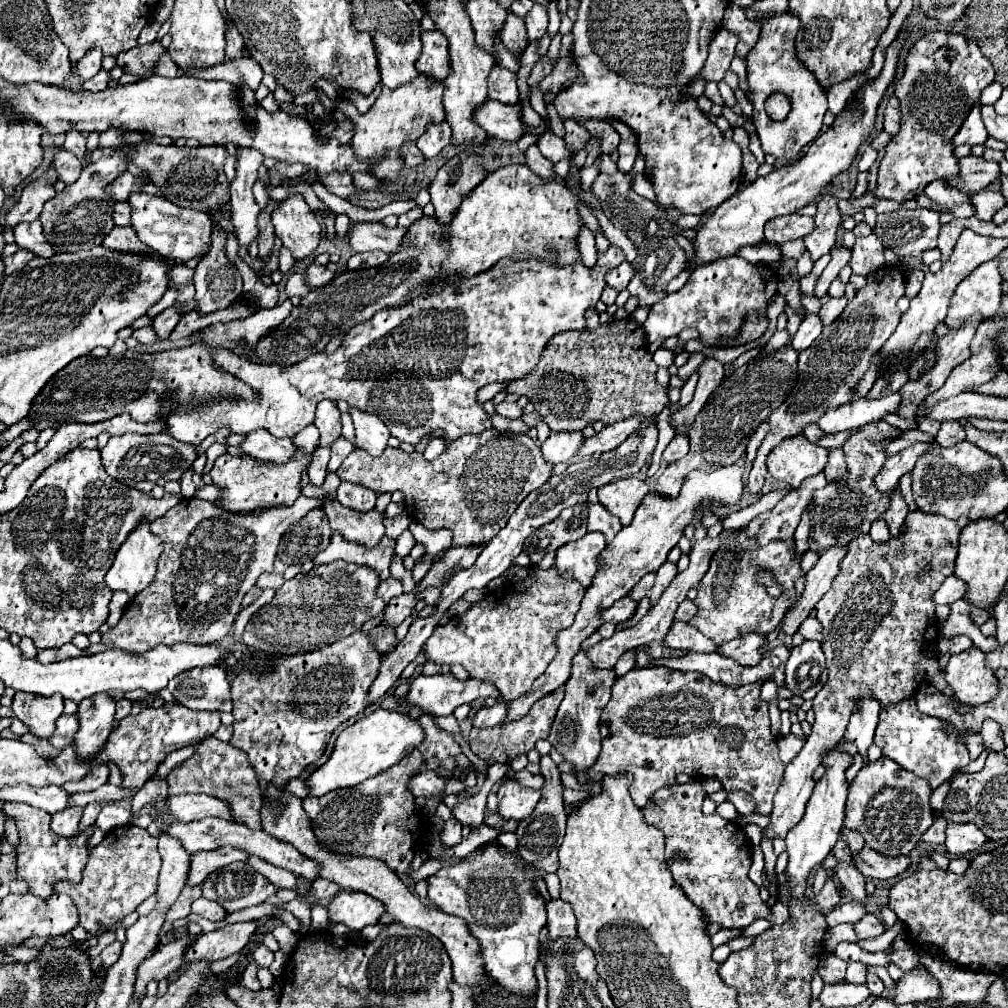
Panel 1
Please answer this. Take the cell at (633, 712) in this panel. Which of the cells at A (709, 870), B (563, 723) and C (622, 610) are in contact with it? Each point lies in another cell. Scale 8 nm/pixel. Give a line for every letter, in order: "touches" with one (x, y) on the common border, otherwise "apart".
A: touches (656, 791)
B: touches (599, 729)
C: apart

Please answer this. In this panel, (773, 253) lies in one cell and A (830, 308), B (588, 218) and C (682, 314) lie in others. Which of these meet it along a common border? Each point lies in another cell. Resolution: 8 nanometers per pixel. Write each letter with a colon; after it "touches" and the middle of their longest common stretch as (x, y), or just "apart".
A: apart
B: apart
C: touches (751, 261)

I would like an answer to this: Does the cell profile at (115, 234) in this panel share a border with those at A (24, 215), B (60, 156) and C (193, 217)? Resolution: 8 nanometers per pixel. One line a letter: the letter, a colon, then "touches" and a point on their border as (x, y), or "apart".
A: apart
B: apart
C: touches (139, 238)

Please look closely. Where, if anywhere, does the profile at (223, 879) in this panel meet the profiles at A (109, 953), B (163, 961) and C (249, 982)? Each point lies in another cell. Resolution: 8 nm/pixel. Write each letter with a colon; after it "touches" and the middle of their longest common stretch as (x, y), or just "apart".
A: apart
B: apart
C: apart

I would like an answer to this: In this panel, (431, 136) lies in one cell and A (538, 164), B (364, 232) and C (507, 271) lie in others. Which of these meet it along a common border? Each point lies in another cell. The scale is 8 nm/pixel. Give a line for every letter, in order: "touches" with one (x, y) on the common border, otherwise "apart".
A: apart
B: apart
C: apart

